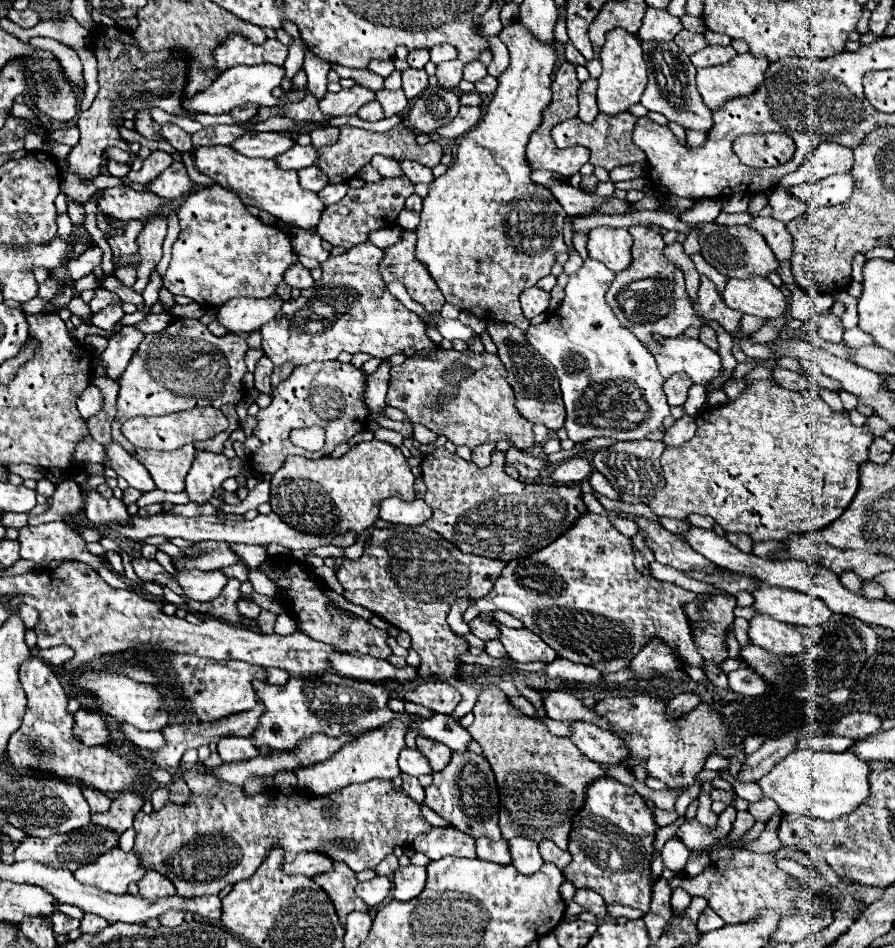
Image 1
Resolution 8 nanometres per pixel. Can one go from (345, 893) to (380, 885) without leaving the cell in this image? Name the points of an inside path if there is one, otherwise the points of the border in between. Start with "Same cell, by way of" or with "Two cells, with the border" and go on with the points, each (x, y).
Two cells, with the border (360, 883), (356, 885), (355, 892), (357, 893), (357, 896), (363, 902), (365, 902), (365, 904), (367, 904), (367, 906), (370, 906), (372, 908)

